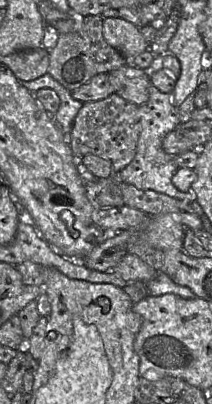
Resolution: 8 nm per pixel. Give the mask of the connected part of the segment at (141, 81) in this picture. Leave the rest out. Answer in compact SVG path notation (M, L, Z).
M126 64L108 73L114 93L141 106L149 99L150 72Z

